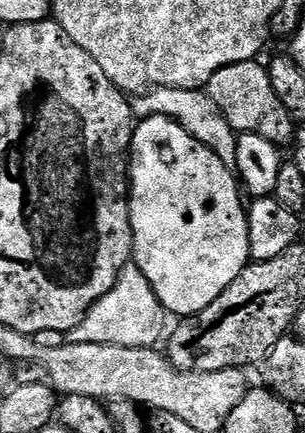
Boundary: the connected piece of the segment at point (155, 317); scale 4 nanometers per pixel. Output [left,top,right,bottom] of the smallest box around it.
[68,266,162,347]

